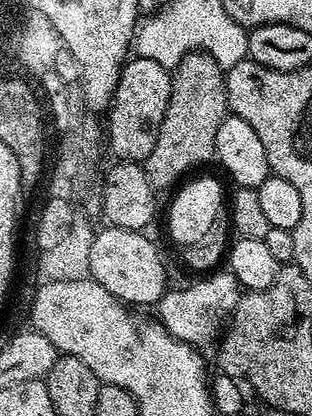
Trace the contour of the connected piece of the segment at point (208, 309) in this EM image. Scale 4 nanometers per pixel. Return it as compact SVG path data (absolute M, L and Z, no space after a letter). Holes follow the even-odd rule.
M219 269L208 274L200 283L191 283L188 287L179 287L164 291L162 299L157 304L158 322L175 339L182 343L200 345L199 343L214 344L222 336L231 314L239 303L241 288L230 270ZM223 270L223 271L221 271Z

